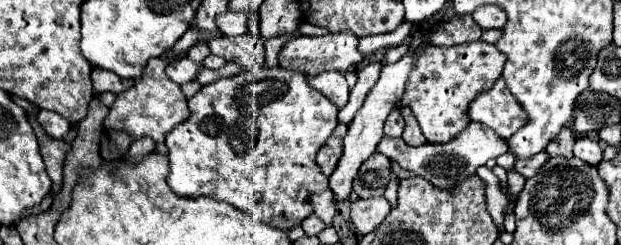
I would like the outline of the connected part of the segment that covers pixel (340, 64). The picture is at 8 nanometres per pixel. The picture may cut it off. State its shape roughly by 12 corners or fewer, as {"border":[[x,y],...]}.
{"border":[[354,33],[294,37],[278,65],[304,75],[348,71],[364,55]]}

